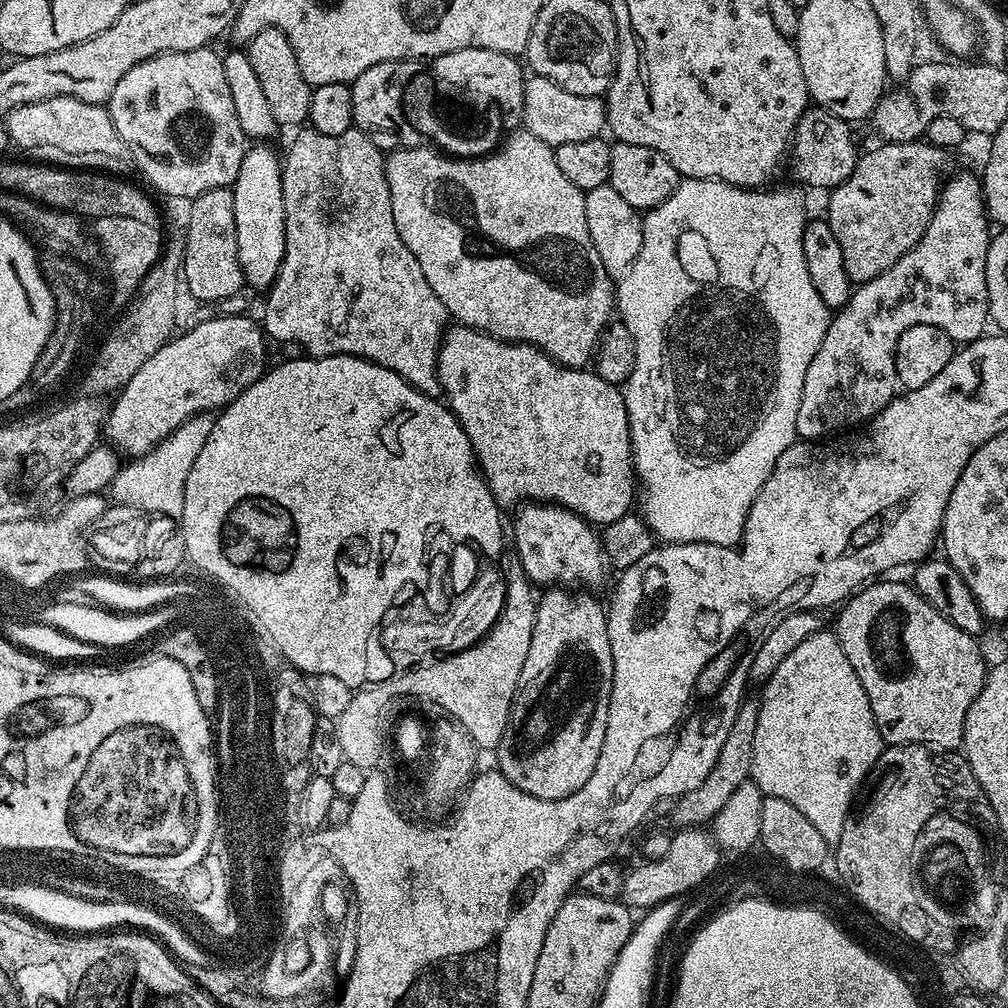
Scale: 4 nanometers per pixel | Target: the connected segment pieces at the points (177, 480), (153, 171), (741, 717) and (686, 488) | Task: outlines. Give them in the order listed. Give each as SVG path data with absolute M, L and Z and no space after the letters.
M208 414L191 416L178 430L174 430L158 446L154 446L145 456L135 462L125 463L118 474L108 485L106 492L113 505L134 506L149 515L161 515L178 520L185 506L186 478L190 475L190 466L194 466L194 458L206 446L206 438L210 438L213 417Z
M211 47L185 52L158 54L146 62L138 62L114 86L106 105L110 118L133 149L141 148L145 156L140 160L144 176L160 192L168 196L191 198L206 190L227 188L236 180L246 151L246 137L238 126L234 114L234 101L230 99L230 86L222 71L222 56Z
M748 698L741 703L738 714L734 714L734 722L730 722L730 734L726 734L726 742L722 742L722 754L718 754L718 762L714 762L714 770L706 774L706 782L702 782L698 790L690 790L671 805L672 820L676 823L677 829L707 825L716 817L718 810L726 806L734 790L749 783L754 758L754 733L758 731L759 709L759 699Z
M681 179L670 198L643 213L642 250L638 250L638 258L634 258L616 284L619 319L636 340L634 370L622 385L622 391L632 439L632 466L636 469L636 478L642 489L638 508L652 535L660 542L715 544L720 550L739 545L744 539L746 518L754 498L758 498L758 490L762 490L766 478L770 478L778 458L782 458L782 450L798 440L796 423L798 406L802 406L806 369L810 367L810 362L814 362L814 354L818 354L822 338L826 338L830 309L822 298L818 298L818 290L814 290L814 282L810 282L810 270L806 270L806 254L802 254L802 234L806 223L804 200L788 188L775 188L757 190L730 186L721 180Z

